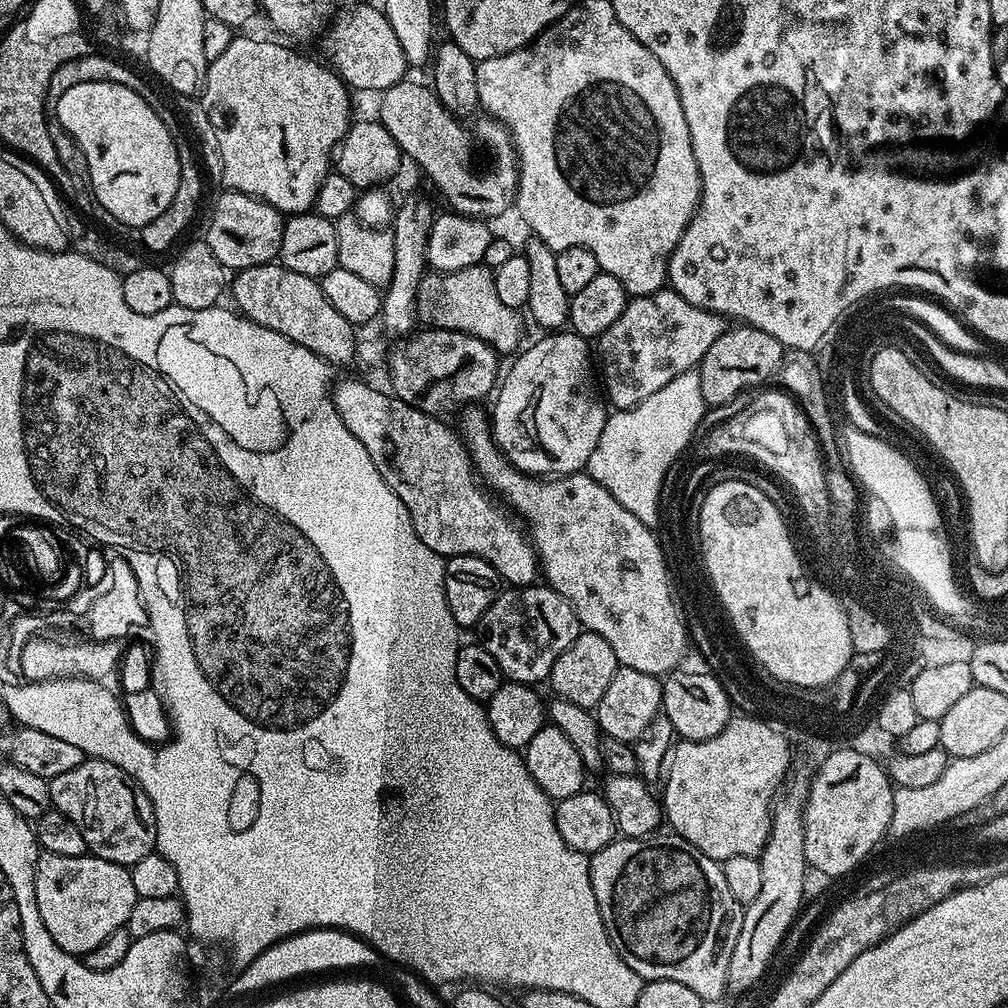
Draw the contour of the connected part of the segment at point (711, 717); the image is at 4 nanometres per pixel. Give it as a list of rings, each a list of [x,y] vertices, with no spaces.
[[[677,670],[663,677],[660,690],[662,714],[670,718],[680,740],[706,740],[714,738],[728,725],[734,715],[732,701],[721,684],[719,675],[711,676],[708,672],[684,672]]]

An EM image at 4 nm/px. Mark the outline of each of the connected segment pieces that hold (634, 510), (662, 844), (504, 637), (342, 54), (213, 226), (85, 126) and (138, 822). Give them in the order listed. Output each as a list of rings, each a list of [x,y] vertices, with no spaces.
[[[699,371],[678,374],[678,378],[666,382],[662,390],[650,394],[650,398],[646,398],[638,406],[622,408],[609,415],[608,421],[604,423],[602,438],[598,438],[598,446],[594,446],[594,454],[590,454],[588,459],[588,475],[594,478],[594,482],[606,486],[606,490],[610,490],[610,494],[614,494],[614,498],[618,498],[618,502],[622,502],[622,506],[630,510],[634,518],[638,518],[638,522],[649,526],[659,525],[660,491],[664,488],[664,479],[667,478],[672,463],[687,450],[692,435],[697,434],[705,411]]]
[[[664,835],[642,840],[617,838],[602,850],[591,853],[588,873],[594,886],[594,898],[614,950],[630,970],[640,975],[641,981],[682,982],[682,986],[694,990],[694,994],[706,1002],[712,1002],[725,995],[730,954],[734,954],[738,930],[742,930],[744,908],[734,894],[730,894],[726,874],[717,861],[690,846],[690,842],[680,836]]]
[[[512,586],[504,591],[481,618],[479,639],[511,683],[539,685],[539,680],[547,681],[551,677],[554,662],[558,662],[562,650],[580,637],[580,619],[574,606],[547,586]]]
[[[352,4],[339,12],[340,9],[331,17],[323,33],[324,52],[328,55],[327,63],[349,89],[379,94],[405,79],[404,71],[409,71],[410,66],[383,11],[377,5],[375,8],[372,4]]]
[[[231,190],[221,193],[212,208],[206,235],[206,243],[210,250],[214,250],[214,258],[229,270],[273,263],[280,254],[285,217],[274,206],[253,196]]]
[[[107,80],[82,82],[82,86],[73,86],[71,90],[66,90],[66,94],[62,94],[62,98],[58,98],[54,120],[76,139],[84,155],[84,164],[88,167],[87,183],[91,185],[98,202],[129,230],[139,230],[154,222],[154,218],[158,218],[158,214],[162,214],[170,202],[174,202],[180,181],[177,137],[172,137],[173,129],[162,122],[160,113],[155,112],[129,85]]]
[[[85,758],[70,774],[48,781],[55,811],[62,813],[86,838],[88,852],[106,862],[131,866],[156,851],[156,819],[150,798],[118,766]]]

